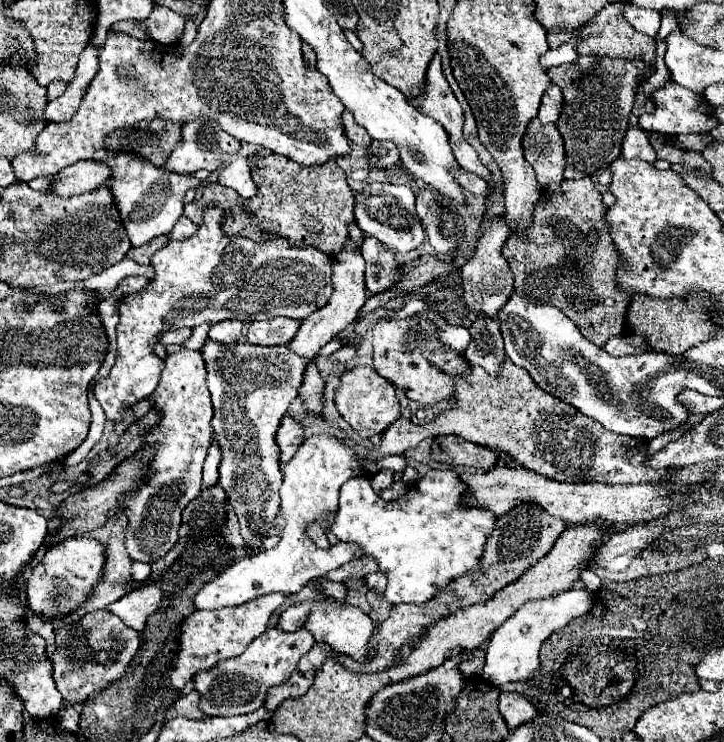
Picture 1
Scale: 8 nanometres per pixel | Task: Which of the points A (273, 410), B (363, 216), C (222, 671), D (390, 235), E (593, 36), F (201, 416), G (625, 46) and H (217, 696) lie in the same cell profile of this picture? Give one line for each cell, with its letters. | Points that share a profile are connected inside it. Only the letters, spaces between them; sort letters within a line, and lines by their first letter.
A
B D
C H
E G
F

